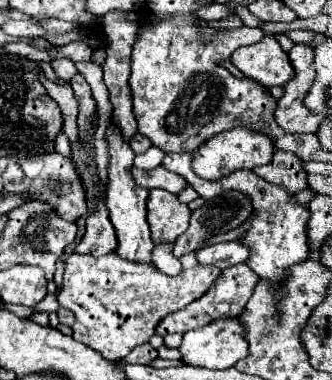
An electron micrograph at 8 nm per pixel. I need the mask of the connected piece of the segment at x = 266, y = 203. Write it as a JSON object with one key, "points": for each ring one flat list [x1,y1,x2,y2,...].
{"points":[[171,153,163,159,163,167,183,175,193,189,203,197,203,199,213,199,215,195,221,195,225,191,239,191,243,195,249,195,251,205,253,205,253,221,251,229,241,237,241,241,251,247,251,255,247,257,247,265,261,275,263,279,269,281,279,281,285,273,285,267,291,267,295,263,301,263,309,257,309,247,307,247,307,221,311,217,309,209,301,203,295,201,295,197,283,189,281,185,273,185,265,179,259,179,253,171,243,169,243,171,233,171,231,175,217,179,217,181,207,181,197,177,191,171,191,155,181,155,181,153]]}

